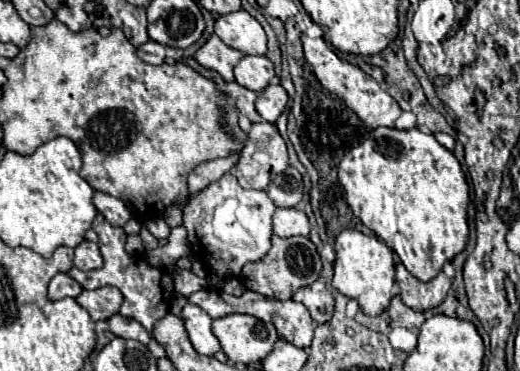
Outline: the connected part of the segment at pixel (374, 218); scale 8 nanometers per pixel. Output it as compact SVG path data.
M389 127L373 129L369 139L351 149L341 159L339 183L345 189L345 199L353 215L359 217L361 223L369 227L381 241L385 241L387 247L399 255L407 271L421 281L431 281L441 271L443 263L451 261L457 253L463 251L469 239L467 229L469 187L461 171L461 163L451 151L439 145L431 133L423 133L417 127L409 131Z

